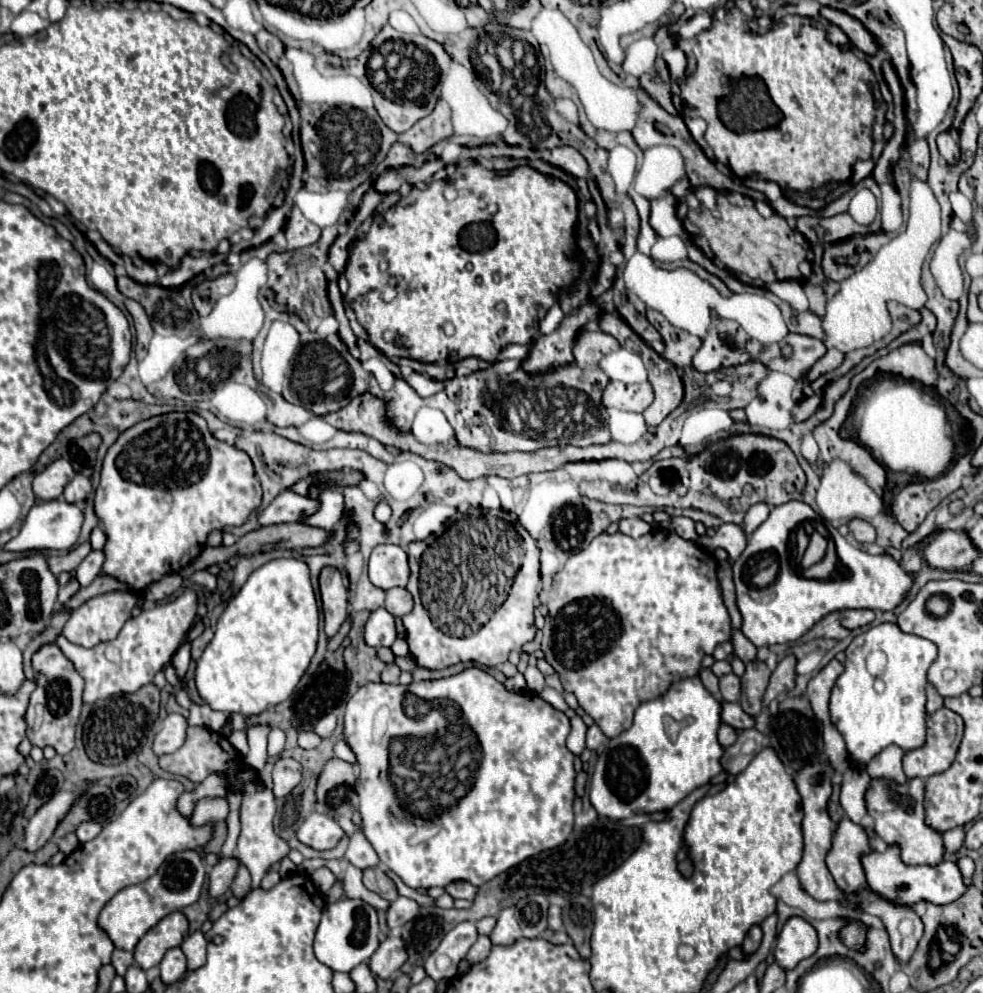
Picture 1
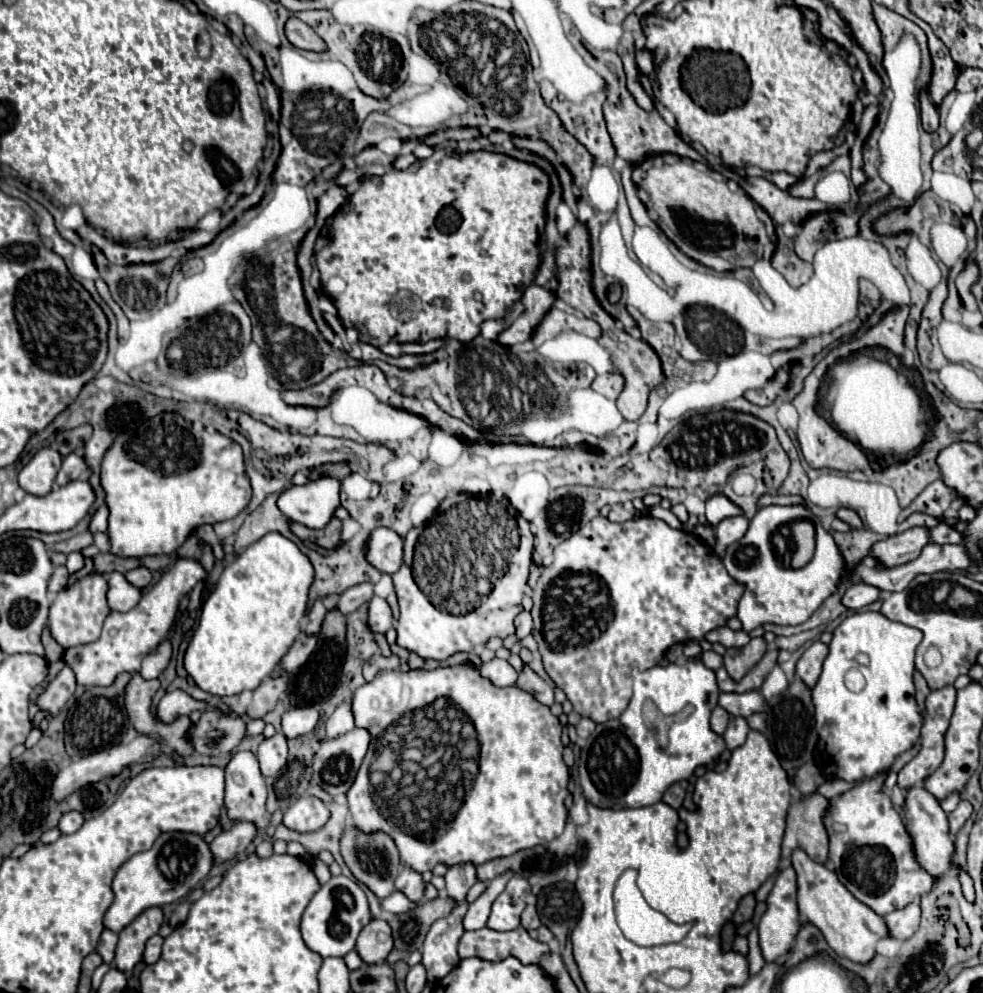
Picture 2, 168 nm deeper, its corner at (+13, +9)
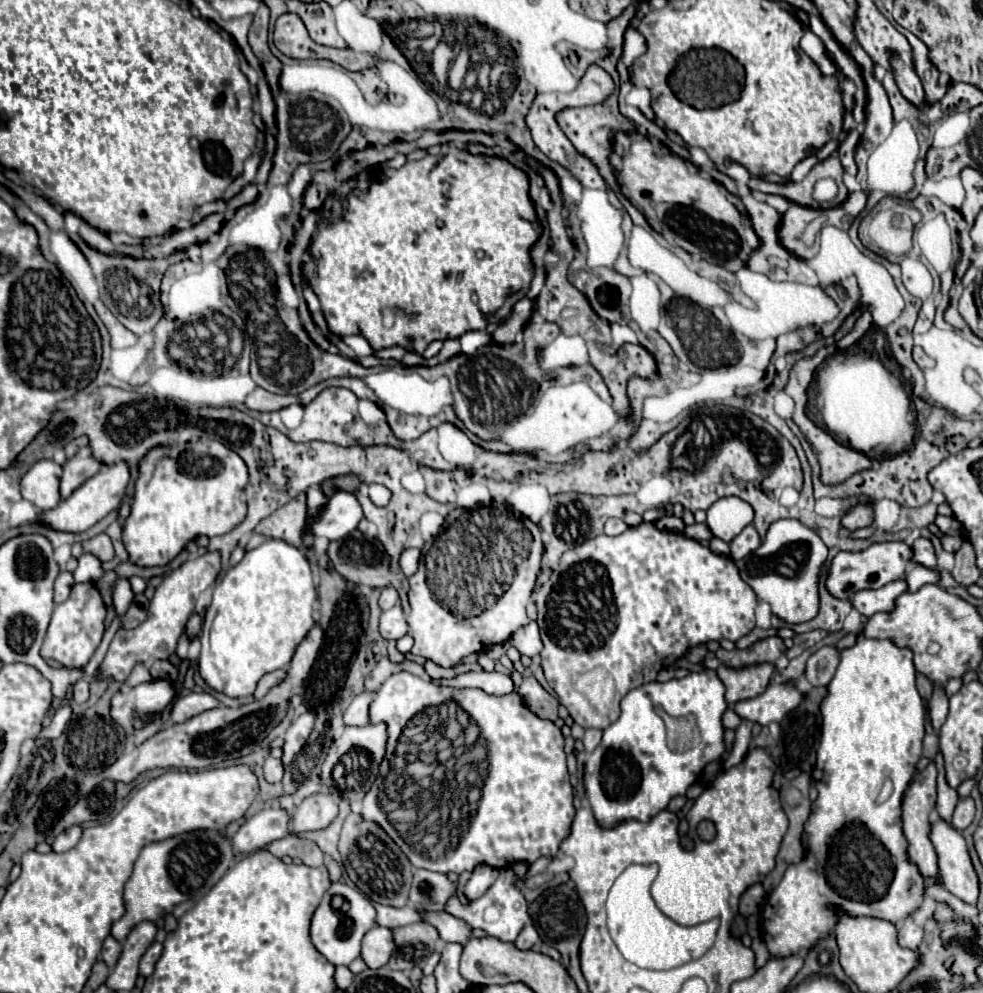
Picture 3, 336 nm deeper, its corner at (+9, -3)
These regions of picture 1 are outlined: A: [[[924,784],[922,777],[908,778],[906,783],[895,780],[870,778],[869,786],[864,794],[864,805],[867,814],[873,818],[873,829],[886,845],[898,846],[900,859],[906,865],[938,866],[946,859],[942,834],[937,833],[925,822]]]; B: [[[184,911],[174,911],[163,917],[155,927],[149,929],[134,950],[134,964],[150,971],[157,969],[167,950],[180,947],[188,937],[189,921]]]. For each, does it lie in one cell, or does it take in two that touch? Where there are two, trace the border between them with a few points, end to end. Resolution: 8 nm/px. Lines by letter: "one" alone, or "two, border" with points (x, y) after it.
A: one
B: one

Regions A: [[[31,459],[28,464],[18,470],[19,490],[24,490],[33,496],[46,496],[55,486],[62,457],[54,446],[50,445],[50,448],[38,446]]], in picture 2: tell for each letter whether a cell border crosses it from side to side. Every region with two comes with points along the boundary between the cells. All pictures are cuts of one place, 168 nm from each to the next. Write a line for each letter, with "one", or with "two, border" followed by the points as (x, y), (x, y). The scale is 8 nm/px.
A: one

